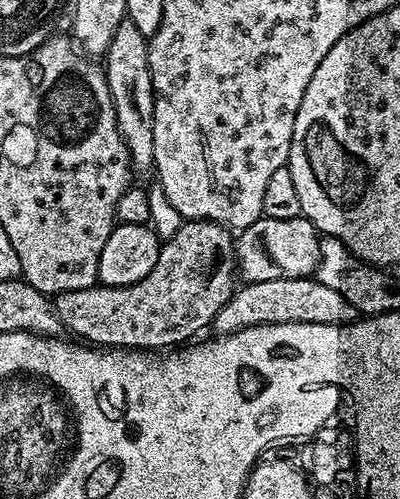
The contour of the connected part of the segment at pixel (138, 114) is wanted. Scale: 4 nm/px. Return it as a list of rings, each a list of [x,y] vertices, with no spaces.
[[[125,17],[117,25],[117,31],[113,33],[113,41],[109,41],[109,49],[105,56],[107,84],[115,106],[115,123],[119,126],[121,137],[131,155],[132,168],[136,172],[150,172],[155,166],[153,121],[156,97],[149,73],[148,42],[148,36],[143,35],[141,29],[137,29],[137,25],[133,25],[133,21]]]

